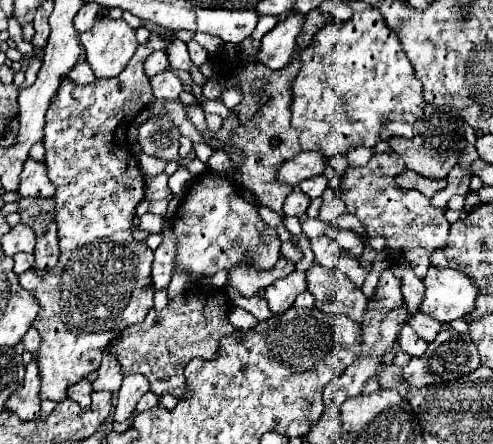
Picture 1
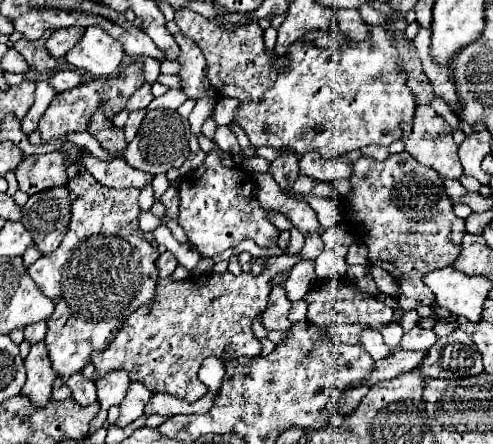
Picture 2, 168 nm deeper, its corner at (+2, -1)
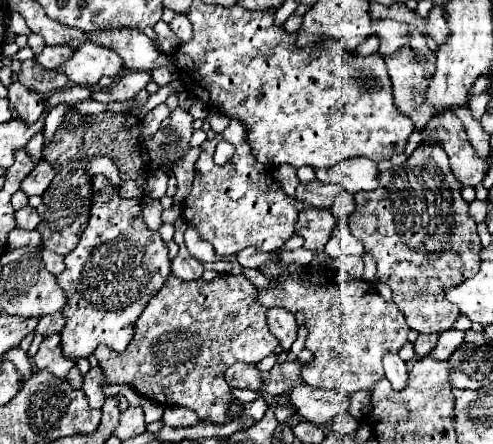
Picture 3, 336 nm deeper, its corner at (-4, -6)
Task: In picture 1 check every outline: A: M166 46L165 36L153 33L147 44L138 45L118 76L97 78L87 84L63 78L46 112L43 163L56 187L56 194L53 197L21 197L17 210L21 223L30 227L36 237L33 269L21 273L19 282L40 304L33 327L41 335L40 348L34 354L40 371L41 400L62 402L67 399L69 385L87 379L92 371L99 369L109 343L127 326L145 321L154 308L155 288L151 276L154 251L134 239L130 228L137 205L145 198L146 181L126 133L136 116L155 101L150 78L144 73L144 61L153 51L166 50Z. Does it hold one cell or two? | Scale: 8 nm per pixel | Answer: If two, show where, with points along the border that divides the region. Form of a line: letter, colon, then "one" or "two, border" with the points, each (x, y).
A: two, border (53, 197), (59, 256), (57, 262), (50, 268), (33, 268)

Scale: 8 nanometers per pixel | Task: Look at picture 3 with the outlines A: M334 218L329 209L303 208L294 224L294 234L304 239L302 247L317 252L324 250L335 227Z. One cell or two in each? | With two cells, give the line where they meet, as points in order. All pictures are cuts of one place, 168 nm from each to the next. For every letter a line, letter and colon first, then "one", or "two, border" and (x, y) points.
A: one

